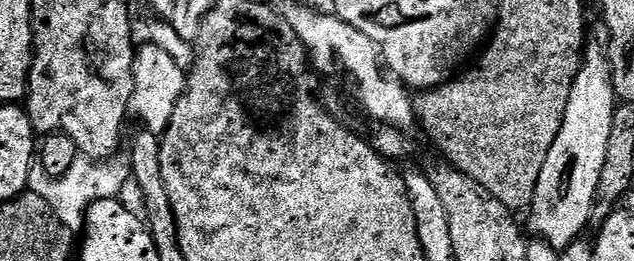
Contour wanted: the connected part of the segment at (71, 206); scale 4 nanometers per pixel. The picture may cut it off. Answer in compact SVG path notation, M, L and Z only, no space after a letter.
M126 150L117 151L105 160L79 159L70 166L65 176L55 179L48 177L40 160L36 158L32 161L30 174L27 177L27 191L42 196L60 222L70 232L78 232L83 229L84 218L89 207L98 200L119 197L132 177L131 156Z

